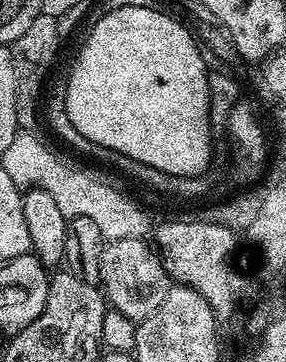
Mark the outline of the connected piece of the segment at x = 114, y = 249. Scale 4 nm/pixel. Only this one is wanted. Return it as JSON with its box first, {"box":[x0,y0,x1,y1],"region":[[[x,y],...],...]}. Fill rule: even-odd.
{"box":[99,238,173,324],"region":[[[121,238],[104,243],[103,257],[101,258],[101,274],[99,275],[108,305],[115,308],[119,313],[124,314],[136,324],[142,324],[149,317],[157,312],[158,307],[165,302],[165,298],[171,292],[173,281],[163,265],[163,258],[146,239]]]}

